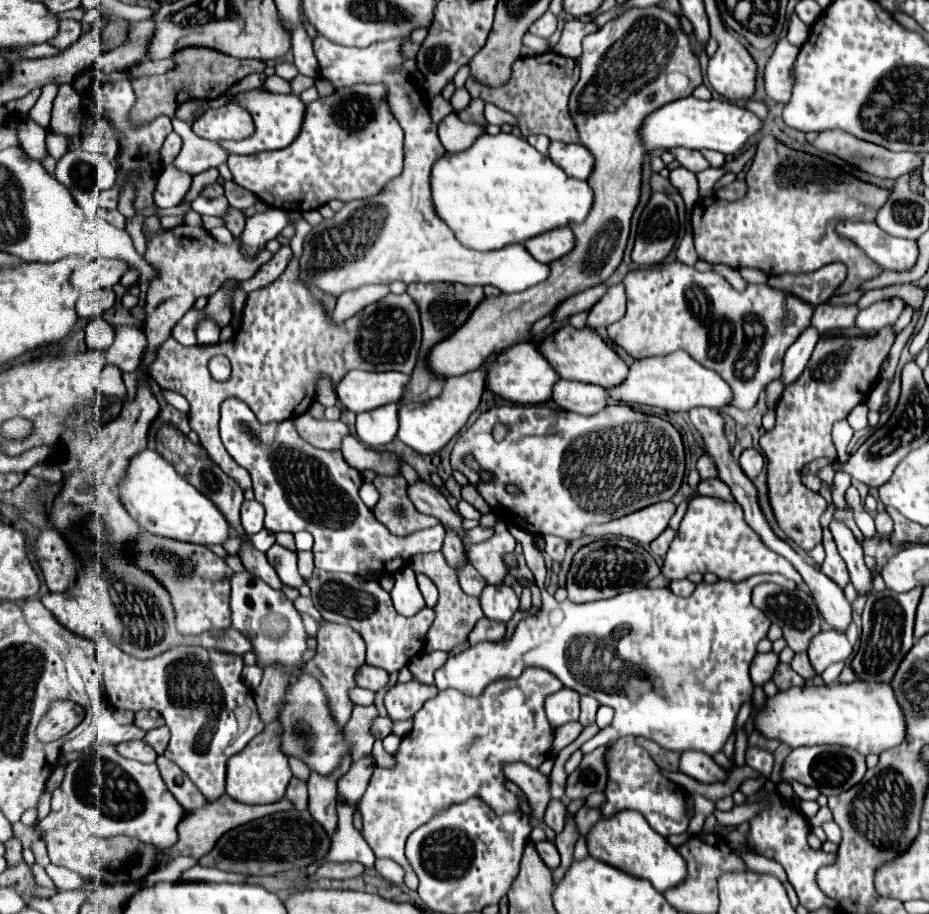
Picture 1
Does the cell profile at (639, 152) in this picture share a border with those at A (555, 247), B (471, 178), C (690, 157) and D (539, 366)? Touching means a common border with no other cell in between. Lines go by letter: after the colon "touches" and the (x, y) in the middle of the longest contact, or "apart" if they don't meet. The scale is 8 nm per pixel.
A: touches (570, 250)
B: touches (591, 207)
C: apart
D: touches (514, 344)

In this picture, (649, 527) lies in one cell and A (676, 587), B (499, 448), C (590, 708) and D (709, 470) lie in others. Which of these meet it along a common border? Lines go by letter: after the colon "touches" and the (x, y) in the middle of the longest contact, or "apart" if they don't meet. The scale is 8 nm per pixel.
A: apart
B: touches (638, 509)
C: apart
D: apart

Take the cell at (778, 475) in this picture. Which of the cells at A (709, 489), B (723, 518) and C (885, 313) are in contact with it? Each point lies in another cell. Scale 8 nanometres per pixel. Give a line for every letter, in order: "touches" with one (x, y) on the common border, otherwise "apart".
A: apart
B: apart
C: touches (878, 331)

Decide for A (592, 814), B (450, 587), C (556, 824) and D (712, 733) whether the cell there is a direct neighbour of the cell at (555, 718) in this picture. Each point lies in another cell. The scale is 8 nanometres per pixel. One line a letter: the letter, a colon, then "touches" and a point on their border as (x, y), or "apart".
A: apart
B: apart
C: apart
D: touches (572, 689)

